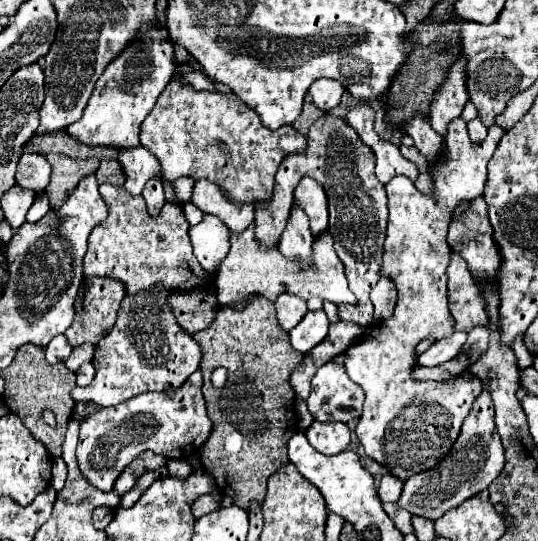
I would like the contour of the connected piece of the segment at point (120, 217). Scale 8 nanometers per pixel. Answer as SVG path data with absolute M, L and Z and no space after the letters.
M101 184L99 192L109 206L109 216L93 228L89 234L89 248L83 258L83 276L117 278L125 284L129 296L139 290L161 284L163 278L183 278L179 288L171 290L205 290L215 282L215 272L205 272L193 256L193 244L189 240L189 224L179 204L167 202L159 216L149 216L143 196L131 196L125 188Z

